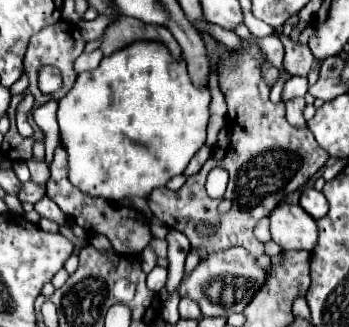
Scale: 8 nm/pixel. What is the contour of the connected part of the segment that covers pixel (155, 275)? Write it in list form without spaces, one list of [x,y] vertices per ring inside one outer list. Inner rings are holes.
[[[156,266],[150,274],[148,274],[148,288],[154,292],[160,292],[166,284],[166,268]]]

